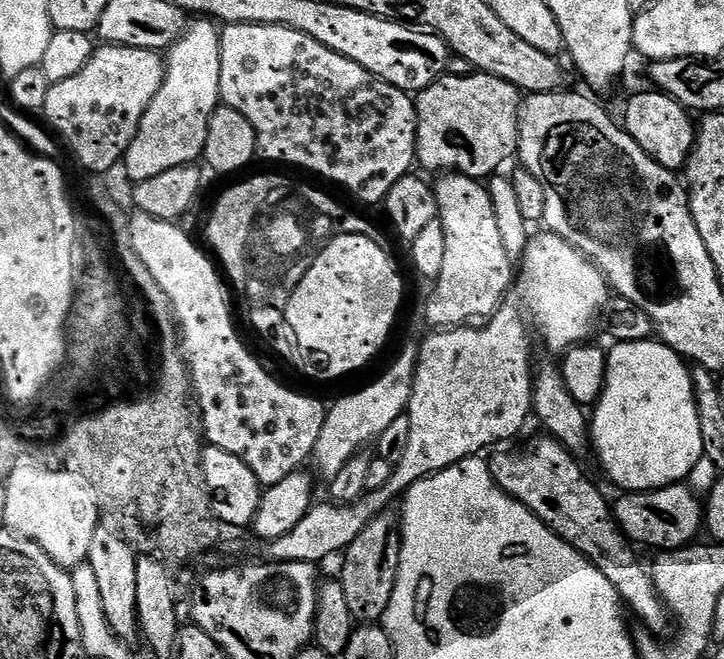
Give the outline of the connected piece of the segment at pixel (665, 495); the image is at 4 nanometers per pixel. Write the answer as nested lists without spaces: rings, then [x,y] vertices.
[[[687,483],[670,484],[667,488],[656,488],[652,492],[634,492],[621,495],[621,500],[614,504],[616,523],[621,532],[633,545],[645,544],[648,548],[660,548],[656,550],[679,550],[689,547],[702,532],[702,500],[696,496]]]

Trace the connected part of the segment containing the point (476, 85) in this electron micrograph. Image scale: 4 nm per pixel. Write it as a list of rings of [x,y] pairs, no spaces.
[[[476,72],[473,76],[466,78],[458,78],[457,76],[449,76],[447,74],[433,82],[425,92],[419,93],[415,97],[416,102],[416,158],[419,167],[429,168],[435,174],[459,174],[461,176],[469,176],[475,180],[484,182],[489,178],[497,175],[501,171],[500,168],[508,159],[515,157],[520,150],[520,105],[522,103],[522,93],[519,88],[515,88],[510,82],[506,82],[502,78],[494,78],[485,72]]]

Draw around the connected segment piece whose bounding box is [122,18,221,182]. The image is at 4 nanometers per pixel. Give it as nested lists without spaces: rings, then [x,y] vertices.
[[[208,18],[193,21],[185,27],[184,35],[167,49],[164,84],[154,94],[154,102],[150,102],[134,142],[130,142],[124,155],[122,168],[128,171],[132,182],[155,178],[184,164],[196,164],[204,155],[210,118],[221,103],[221,29]]]

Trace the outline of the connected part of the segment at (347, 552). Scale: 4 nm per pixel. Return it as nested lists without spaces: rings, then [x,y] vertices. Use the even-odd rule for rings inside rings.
[[[385,510],[380,515],[373,518],[370,523],[350,542],[350,546],[344,549],[342,559],[344,565],[340,568],[338,579],[342,590],[346,593],[346,603],[350,605],[350,614],[353,621],[363,622],[365,625],[372,626],[377,622],[383,621],[386,610],[390,606],[390,598],[394,594],[394,586],[398,578],[398,566],[400,565],[400,526],[395,515],[391,516],[391,511]]]

